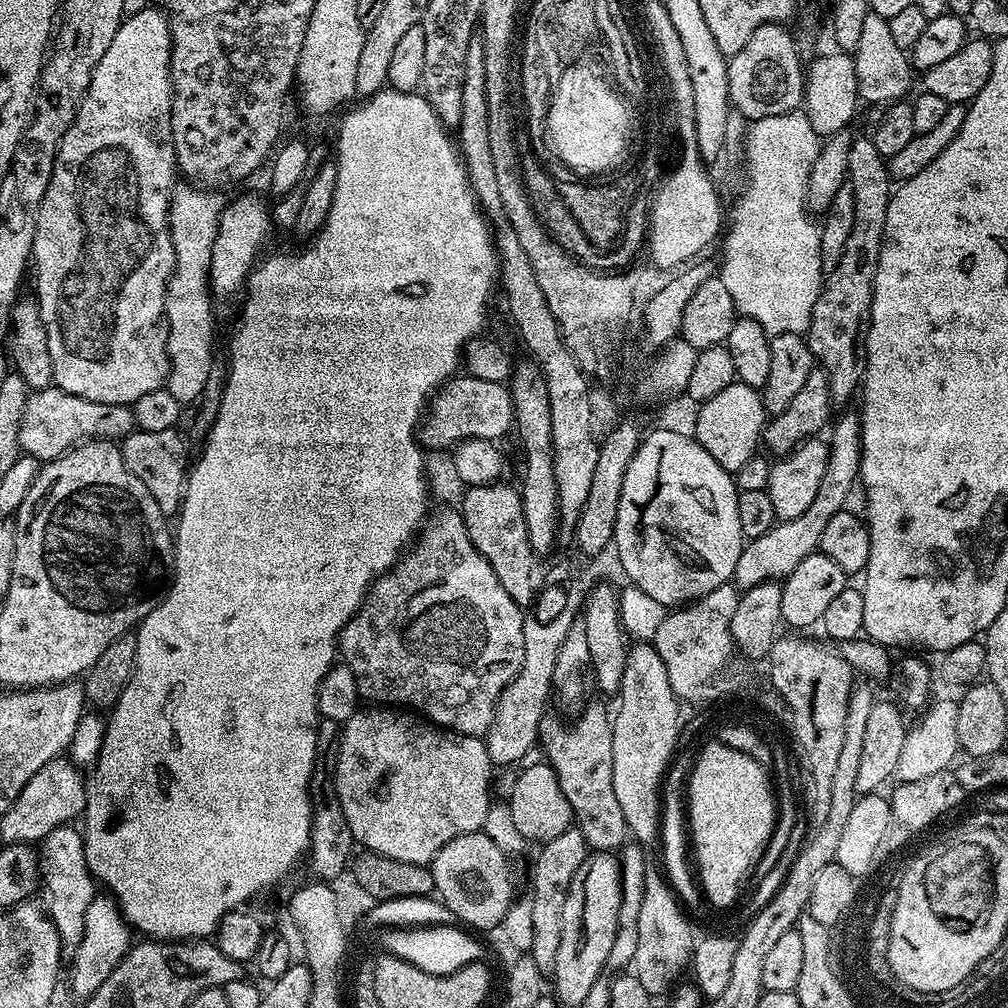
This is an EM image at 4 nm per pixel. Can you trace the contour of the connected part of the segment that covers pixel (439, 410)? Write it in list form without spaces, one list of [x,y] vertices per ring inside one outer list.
[[[457,374],[436,389],[418,425],[418,440],[425,449],[455,449],[464,440],[503,441],[503,436],[513,431],[514,406],[512,393],[504,384],[486,382],[467,374]]]

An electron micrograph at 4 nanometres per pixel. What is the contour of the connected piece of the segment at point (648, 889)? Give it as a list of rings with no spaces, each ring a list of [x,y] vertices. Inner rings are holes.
[[[649,867],[644,870],[644,896],[638,915],[638,945],[632,963],[632,974],[653,998],[664,993],[667,995],[678,982],[676,980],[691,961],[696,941],[696,934],[693,934],[684,916],[686,914],[679,899],[661,871],[657,870]]]

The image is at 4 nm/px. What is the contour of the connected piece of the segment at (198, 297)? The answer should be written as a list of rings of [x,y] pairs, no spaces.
[[[198,186],[177,187],[171,193],[168,205],[168,229],[176,251],[176,265],[172,277],[168,279],[168,289],[164,295],[164,322],[168,330],[168,378],[166,388],[182,406],[195,405],[206,386],[206,378],[214,366],[212,360],[212,300],[208,271],[212,261],[214,238],[218,234],[220,214],[224,211],[225,201],[219,200],[217,193],[203,190]]]

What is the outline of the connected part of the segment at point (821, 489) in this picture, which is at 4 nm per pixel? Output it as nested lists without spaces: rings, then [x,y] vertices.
[[[844,410],[840,417],[831,423],[832,434],[827,437],[828,465],[826,474],[822,474],[822,482],[818,485],[818,494],[814,494],[814,502],[806,506],[805,512],[798,518],[790,518],[777,522],[766,534],[745,543],[742,554],[738,558],[734,584],[737,589],[747,590],[764,583],[766,580],[783,581],[789,576],[810,553],[820,547],[822,530],[834,514],[845,511],[848,495],[852,487],[857,487],[860,479],[860,463],[862,462],[862,442],[860,441],[860,414],[856,410]]]

